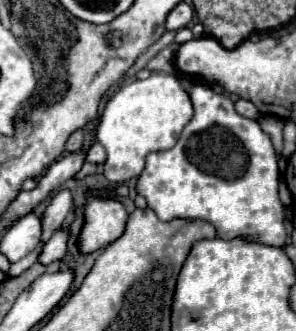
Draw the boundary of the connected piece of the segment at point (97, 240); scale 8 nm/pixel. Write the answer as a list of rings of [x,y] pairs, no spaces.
[[[88,193],[84,207],[84,225],[78,237],[78,251],[82,255],[100,251],[116,241],[126,229],[126,207],[108,193]]]

